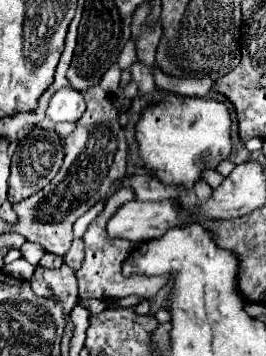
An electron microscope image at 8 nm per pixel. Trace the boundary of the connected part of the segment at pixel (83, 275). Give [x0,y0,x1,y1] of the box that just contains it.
[76,186,170,300]

